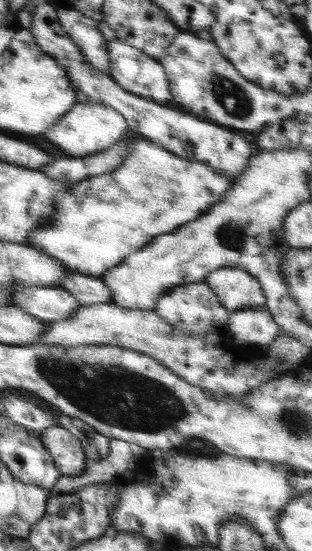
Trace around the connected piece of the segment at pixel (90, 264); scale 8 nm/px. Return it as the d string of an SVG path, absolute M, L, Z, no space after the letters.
M139 136L113 172L77 182L71 192L56 197L57 210L47 225L29 233L27 245L59 258L73 271L99 277L155 237L202 217L241 175L223 174Z

